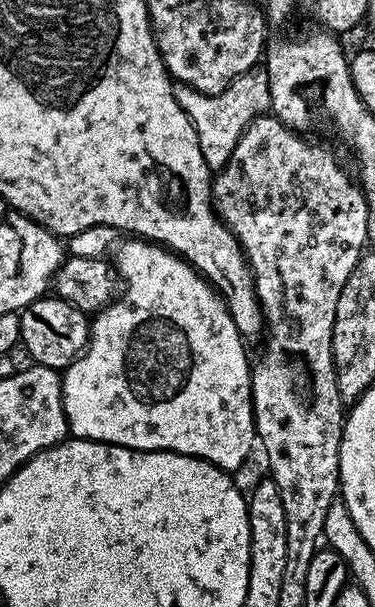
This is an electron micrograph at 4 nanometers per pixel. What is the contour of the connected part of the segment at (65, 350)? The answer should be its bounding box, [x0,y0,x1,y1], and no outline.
[19,295,89,371]

